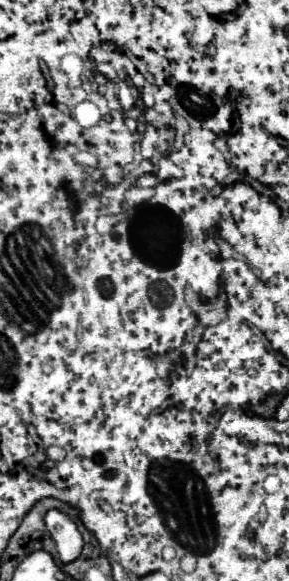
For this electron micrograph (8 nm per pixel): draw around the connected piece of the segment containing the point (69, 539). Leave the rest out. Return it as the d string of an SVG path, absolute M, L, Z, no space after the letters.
M49 510L45 516L45 524L57 544L61 562L63 564L75 562L83 550L83 538L81 538L81 532L77 530L75 522L59 510Z

